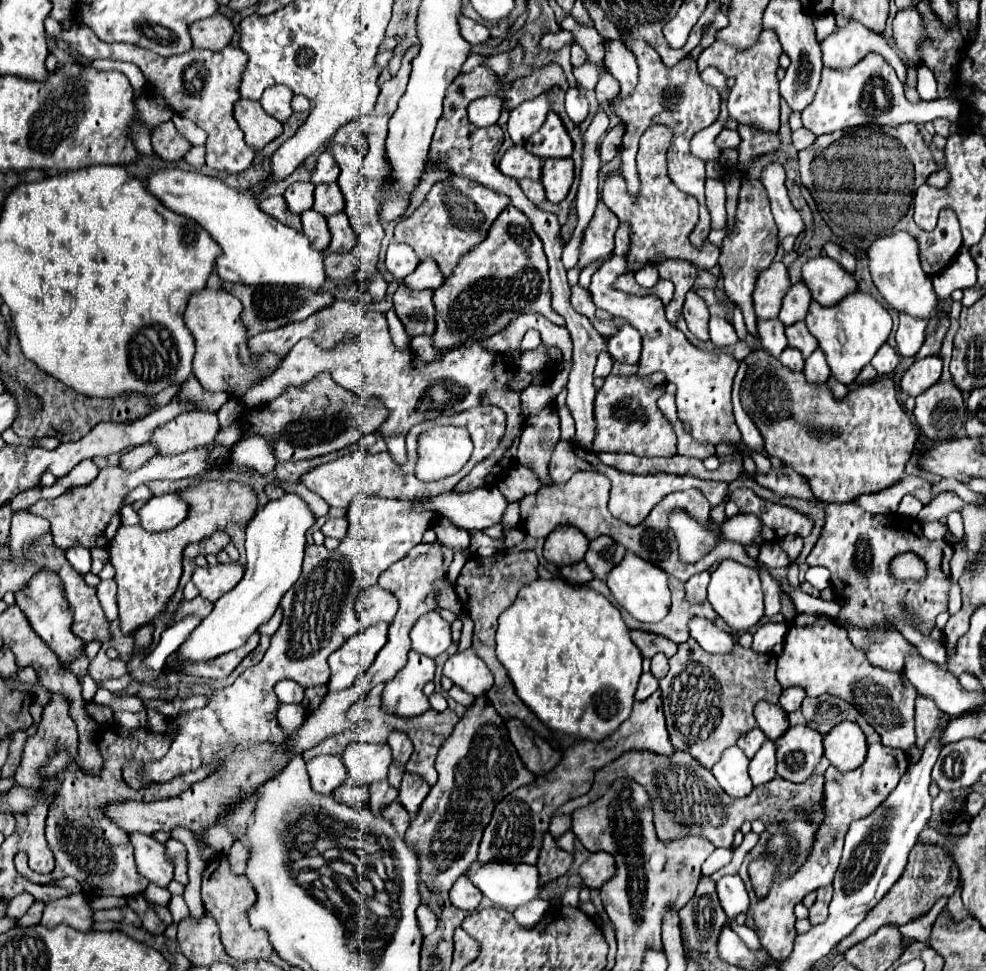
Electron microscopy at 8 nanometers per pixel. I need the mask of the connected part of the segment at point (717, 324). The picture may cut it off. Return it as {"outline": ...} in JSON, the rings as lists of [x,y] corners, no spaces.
{"outline":[[[723,317],[709,319],[709,339],[717,347],[727,347],[731,343],[737,343],[737,335],[735,335],[733,325],[729,321],[725,321]]]}

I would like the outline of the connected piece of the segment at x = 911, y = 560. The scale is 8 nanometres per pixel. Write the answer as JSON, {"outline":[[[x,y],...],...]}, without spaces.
{"outline":[[[905,553],[905,555],[895,557],[895,561],[891,563],[891,573],[895,573],[895,577],[899,577],[899,579],[921,581],[925,577],[925,565],[919,557]]]}

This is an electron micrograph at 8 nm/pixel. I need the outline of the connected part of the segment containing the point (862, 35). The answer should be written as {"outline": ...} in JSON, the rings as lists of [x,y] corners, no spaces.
{"outline":[[[849,21],[847,25],[835,29],[821,43],[821,49],[823,49],[825,67],[833,67],[833,69],[851,67],[859,63],[865,55],[877,53],[895,69],[901,83],[905,83],[907,79],[907,67],[899,59],[897,49],[891,47],[883,35],[871,33],[867,27],[859,25],[857,21]]]}

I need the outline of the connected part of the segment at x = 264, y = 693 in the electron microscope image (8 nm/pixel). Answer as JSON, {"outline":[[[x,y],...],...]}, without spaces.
{"outline":[[[357,495],[347,511],[347,521],[349,521],[349,531],[339,543],[335,551],[327,551],[323,545],[307,545],[305,549],[305,561],[303,561],[303,573],[299,581],[283,595],[279,607],[283,609],[283,623],[277,629],[277,633],[271,637],[271,645],[267,653],[263,655],[259,665],[253,665],[247,669],[231,687],[225,689],[215,689],[213,697],[209,699],[209,705],[205,709],[195,709],[189,713],[181,713],[181,723],[175,733],[175,741],[171,743],[171,749],[167,755],[159,761],[149,761],[140,764],[137,761],[127,761],[123,765],[123,779],[131,789],[140,789],[150,783],[165,783],[172,780],[178,773],[189,773],[195,771],[219,753],[219,749],[233,743],[235,749],[247,749],[247,745],[257,745],[263,741],[273,741],[275,745],[281,745],[287,739],[287,733],[279,727],[277,723],[277,709],[279,709],[279,699],[275,697],[275,683],[281,679],[297,679],[297,683],[303,683],[303,687],[313,687],[313,685],[327,685],[329,681],[329,665],[327,657],[337,651],[345,639],[361,631],[359,619],[355,617],[355,601],[359,593],[375,585],[379,575],[389,569],[395,561],[399,561],[403,555],[409,553],[411,547],[419,545],[423,539],[423,533],[431,527],[433,517],[431,513],[407,513],[407,503],[399,499],[373,499],[367,495]]]}

